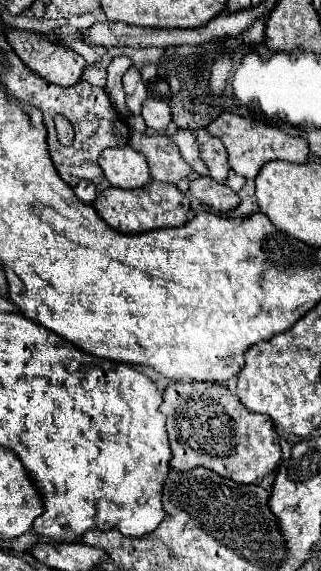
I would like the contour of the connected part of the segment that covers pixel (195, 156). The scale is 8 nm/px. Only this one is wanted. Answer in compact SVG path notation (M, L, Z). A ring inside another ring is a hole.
M172 129L172 139L174 143L180 147L180 153L182 157L192 165L192 169L198 173L198 175L208 175L208 167L206 163L200 159L200 149L198 149L198 143L194 139L194 133L186 131L186 129Z

